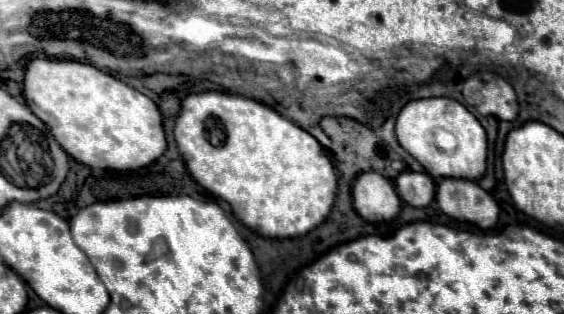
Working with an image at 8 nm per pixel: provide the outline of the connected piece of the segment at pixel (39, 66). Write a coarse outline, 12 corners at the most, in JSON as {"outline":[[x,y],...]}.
{"outline":[[36,58],[24,98],[78,162],[166,152],[158,106],[76,60]]}

